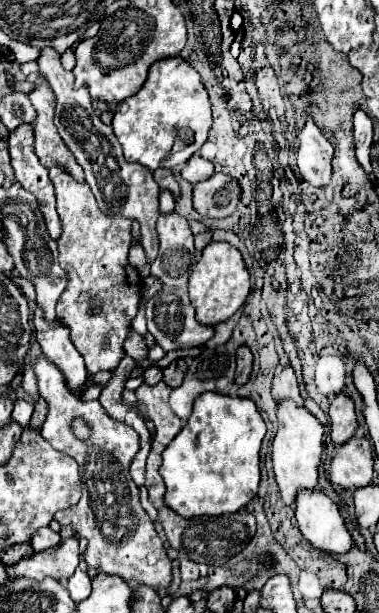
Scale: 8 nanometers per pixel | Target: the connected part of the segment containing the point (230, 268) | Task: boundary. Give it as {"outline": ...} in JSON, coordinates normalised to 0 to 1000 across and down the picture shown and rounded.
{"outline":[[[557,393],[536,406],[536,419],[520,426],[499,452],[499,485],[504,498],[520,507],[520,520],[541,530],[573,530],[583,524],[599,524],[646,494],[657,475],[662,475],[657,442],[641,429],[636,413],[594,393],[583,396]]]}

